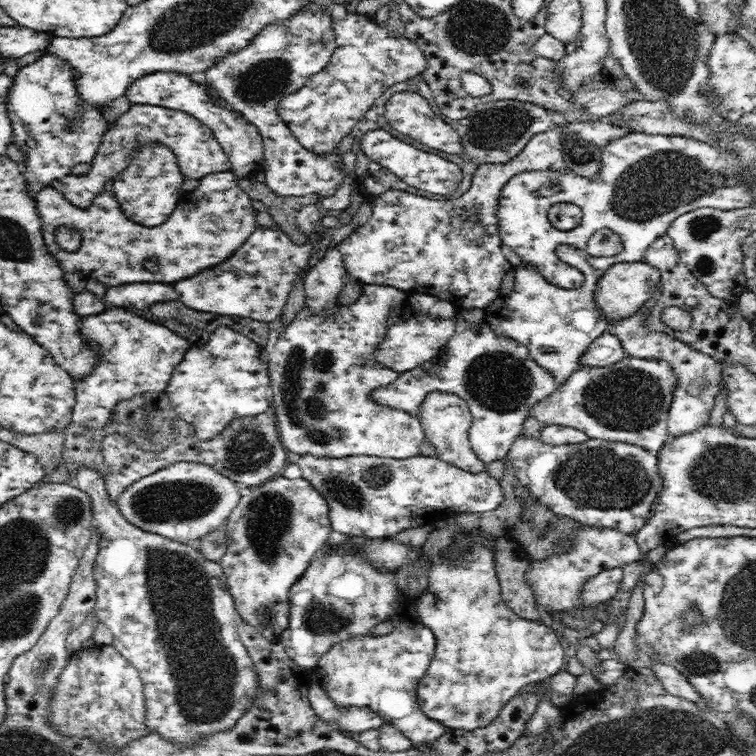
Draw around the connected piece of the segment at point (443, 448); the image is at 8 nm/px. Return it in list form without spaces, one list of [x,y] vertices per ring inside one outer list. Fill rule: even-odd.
[[[441,390],[428,392],[418,408],[418,418],[426,438],[435,446],[436,457],[472,474],[487,470],[487,464],[476,458],[474,449],[470,446],[469,428],[473,421],[471,410],[467,402],[457,394]]]

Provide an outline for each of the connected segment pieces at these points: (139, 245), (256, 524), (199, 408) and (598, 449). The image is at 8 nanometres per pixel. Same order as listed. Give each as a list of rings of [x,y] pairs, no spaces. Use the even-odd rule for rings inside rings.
[[[231,171],[207,175],[194,190],[182,193],[166,222],[153,227],[142,226],[129,219],[118,199],[105,190],[94,197],[88,208],[74,206],[60,191],[50,186],[42,188],[35,201],[47,249],[65,273],[79,271],[86,279],[96,278],[108,287],[132,282],[178,282],[230,258],[258,228],[251,197],[238,182],[240,178]]]
[[[282,476],[282,478],[275,478],[266,481],[264,484],[258,485],[257,487],[251,487],[250,494],[247,496],[241,496],[238,506],[232,510],[231,516],[227,519],[227,526],[228,550],[226,550],[226,554],[224,554],[220,563],[224,574],[226,574],[228,589],[230,595],[232,595],[232,598],[234,599],[237,613],[241,616],[241,619],[244,620],[244,622],[253,626],[268,640],[277,642],[280,638],[280,634],[282,634],[282,632],[288,628],[288,624],[290,624],[290,599],[288,599],[288,595],[292,586],[294,586],[294,584],[296,584],[296,582],[298,582],[298,580],[305,574],[304,572],[306,572],[306,569],[309,567],[311,561],[321,551],[323,551],[324,546],[326,546],[330,540],[334,540],[333,537],[335,536],[335,533],[331,528],[328,503],[326,503],[326,499],[322,497],[318,490],[316,490],[314,486],[310,485],[310,482],[304,479],[303,476],[297,479],[288,479]]]
[[[218,326],[204,345],[192,345],[176,366],[165,388],[171,408],[177,418],[192,425],[200,440],[212,440],[236,418],[269,412],[272,403],[266,399],[266,388],[271,382],[269,367],[260,358],[262,350],[248,336]]]
[[[518,436],[505,458],[512,463],[520,484],[557,516],[569,517],[580,525],[612,528],[628,535],[635,536],[645,526],[650,504],[659,495],[662,485],[657,454],[627,442],[588,438],[578,444],[556,446],[542,442],[539,436]]]

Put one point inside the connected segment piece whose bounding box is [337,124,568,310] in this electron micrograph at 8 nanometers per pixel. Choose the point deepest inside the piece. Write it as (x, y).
(451, 249)

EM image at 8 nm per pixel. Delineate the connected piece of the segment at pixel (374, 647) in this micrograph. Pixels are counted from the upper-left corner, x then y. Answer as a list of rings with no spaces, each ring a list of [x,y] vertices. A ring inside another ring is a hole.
[[[400,594],[398,598],[398,609],[392,614],[390,621],[394,623],[392,632],[384,636],[360,635],[337,642],[330,648],[320,660],[318,660],[313,673],[315,681],[328,693],[338,706],[370,707],[376,714],[382,717],[383,723],[390,723],[403,732],[405,738],[412,741],[414,747],[422,745],[434,746],[447,731],[438,721],[433,721],[423,713],[417,701],[417,688],[421,678],[426,674],[428,667],[434,658],[436,650],[436,637],[433,632],[419,621],[418,613],[415,611],[416,598]]]

